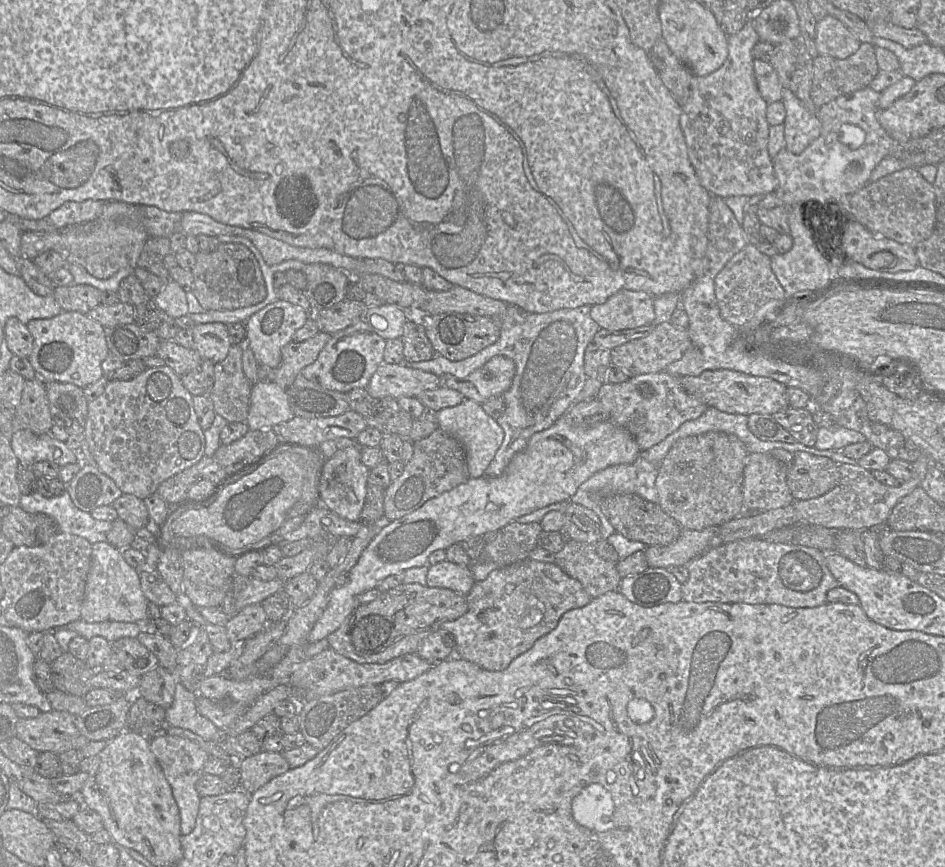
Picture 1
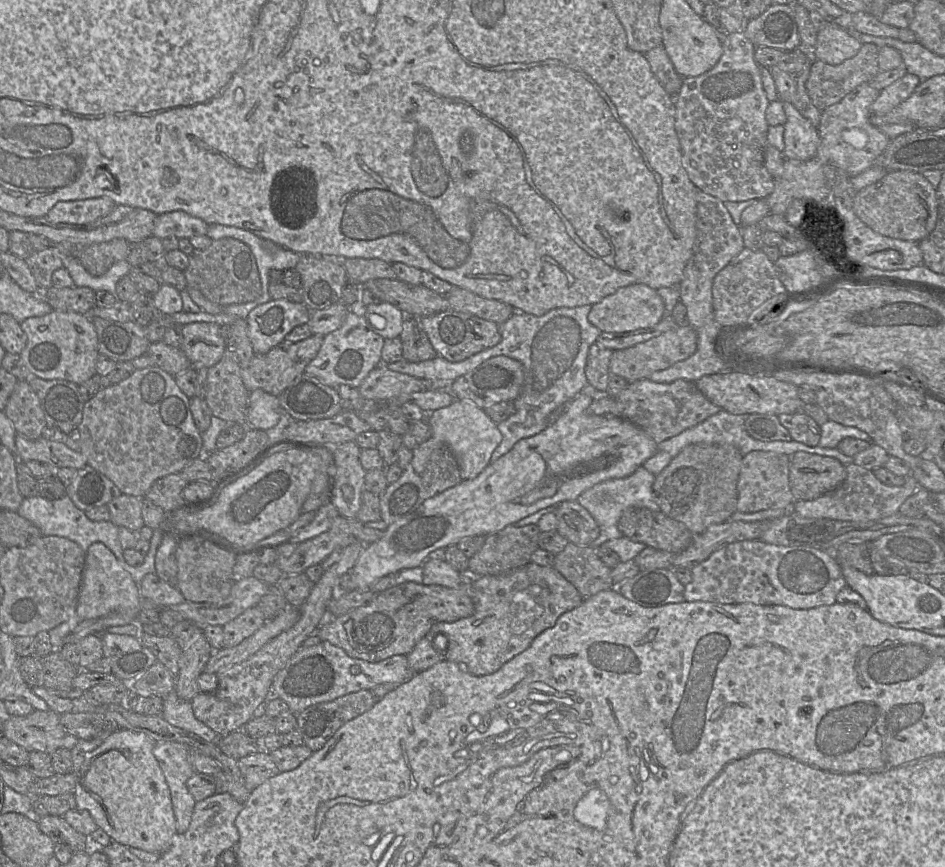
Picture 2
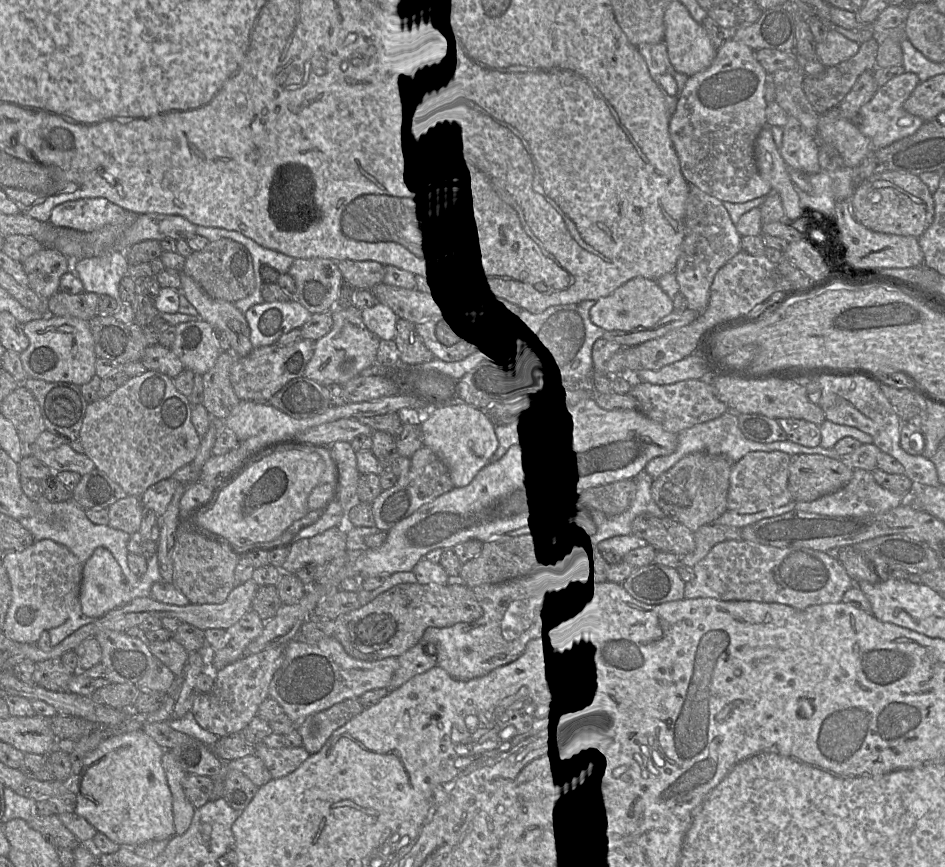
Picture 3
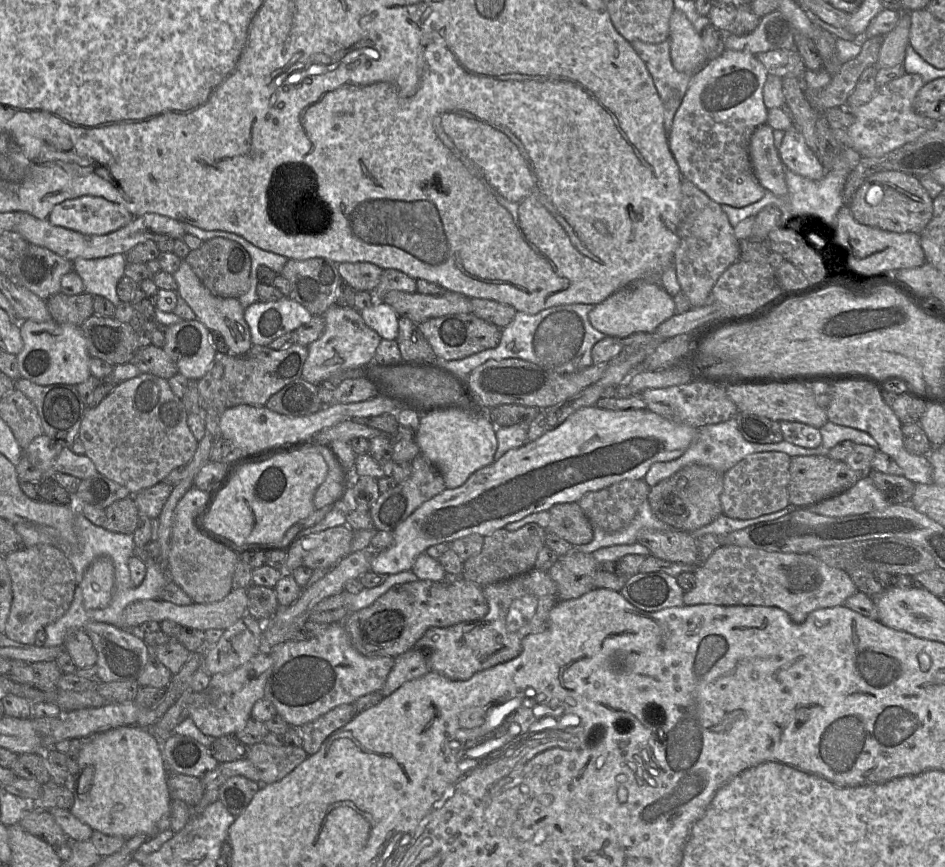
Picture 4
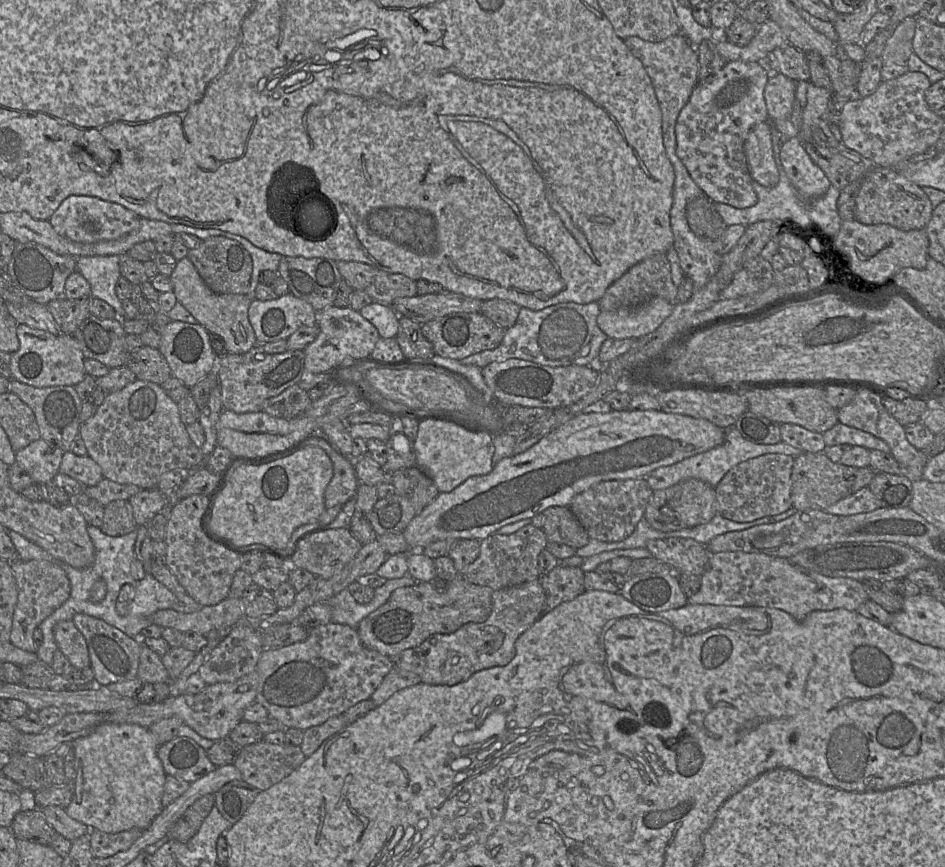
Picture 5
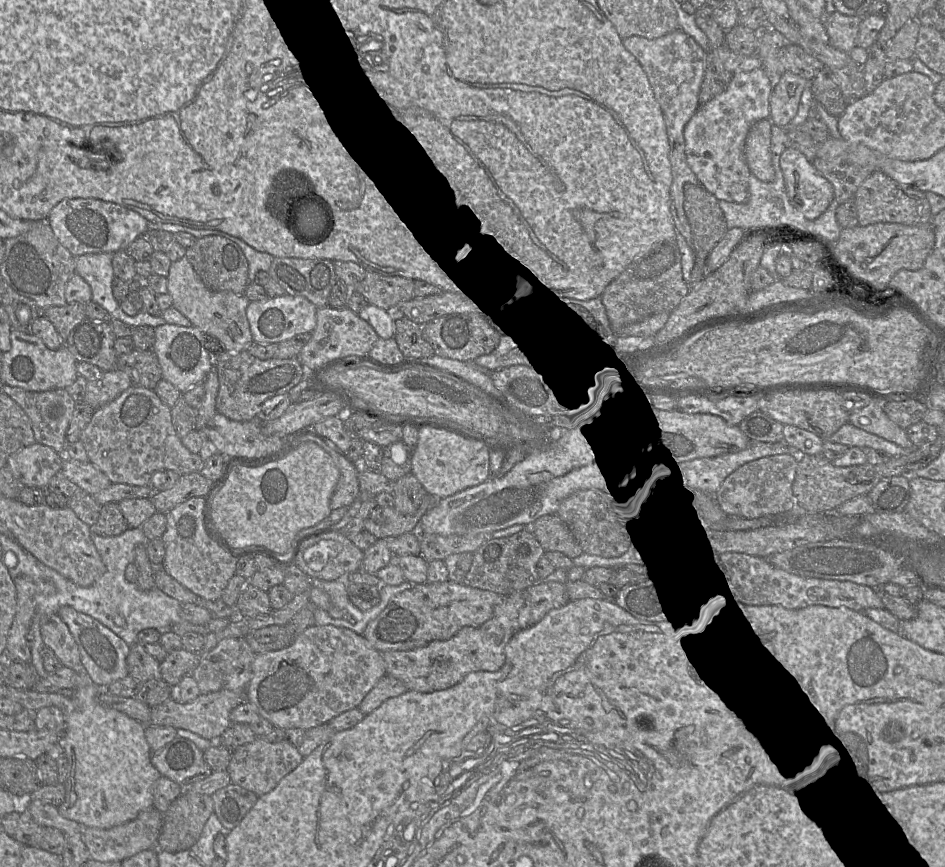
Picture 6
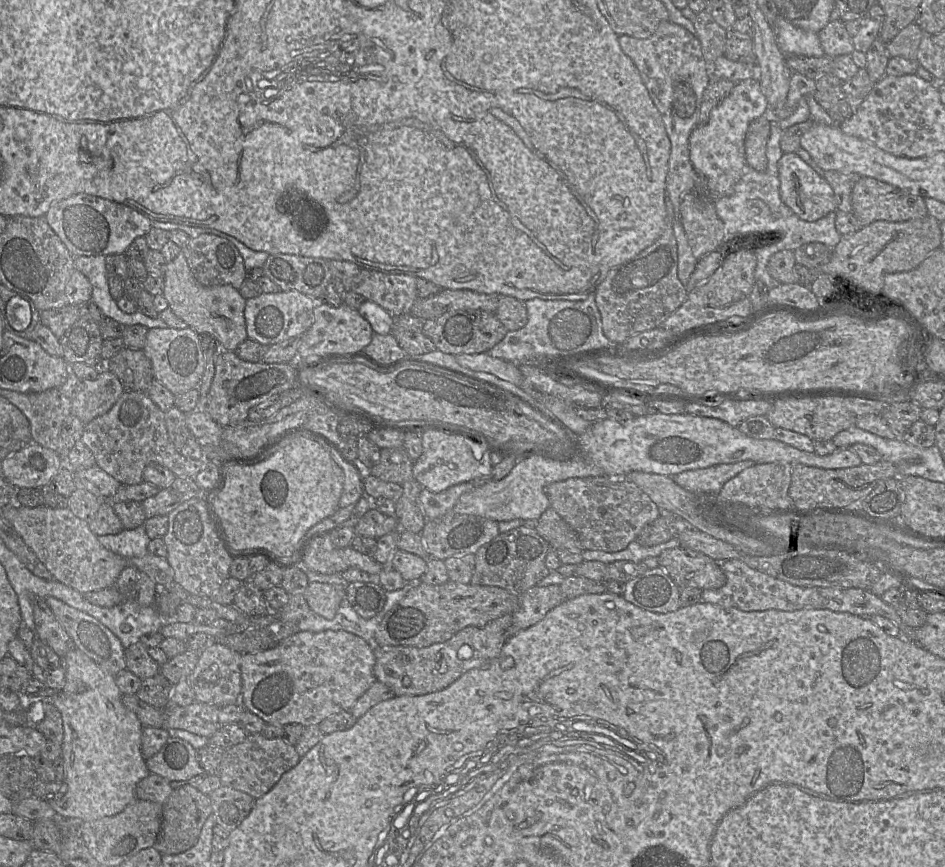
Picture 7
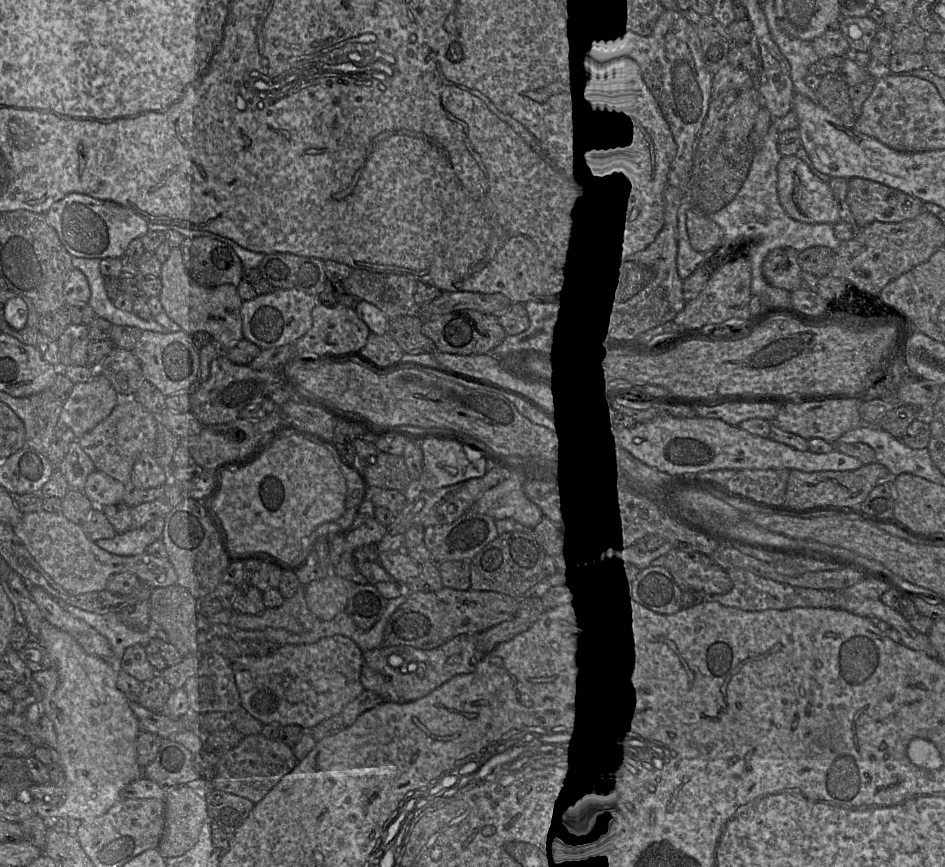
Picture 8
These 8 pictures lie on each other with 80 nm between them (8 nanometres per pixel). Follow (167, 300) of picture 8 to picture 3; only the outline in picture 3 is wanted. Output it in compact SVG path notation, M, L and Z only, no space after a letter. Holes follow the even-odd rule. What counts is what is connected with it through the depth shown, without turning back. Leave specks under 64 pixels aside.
M180 272L180 277L181 290L179 292L183 293L187 300L196 308L200 319L208 322L215 330L223 330L226 333L235 356L247 356L253 350L253 346L250 341L250 328L245 318L245 313L238 310L234 303L210 297L191 277L183 272Z

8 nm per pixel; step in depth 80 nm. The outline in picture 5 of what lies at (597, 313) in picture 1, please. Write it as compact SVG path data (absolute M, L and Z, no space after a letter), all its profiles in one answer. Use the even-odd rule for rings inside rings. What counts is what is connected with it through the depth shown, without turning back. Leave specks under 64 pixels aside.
M655 296L635 307L601 311L597 317L598 327L610 338L638 339L655 331L674 308L674 304Z

